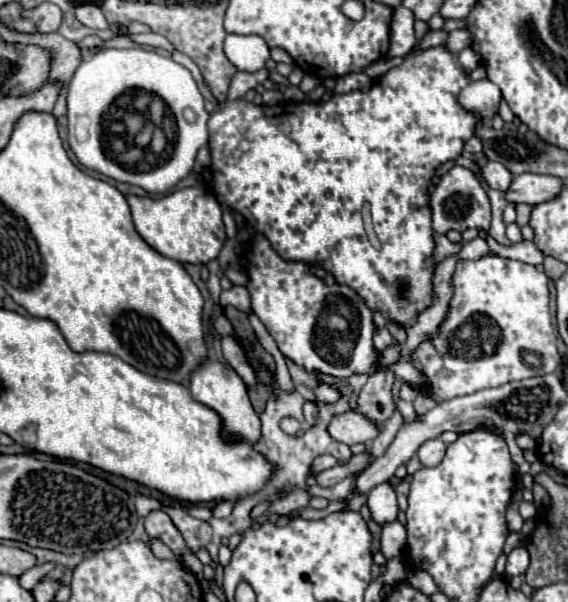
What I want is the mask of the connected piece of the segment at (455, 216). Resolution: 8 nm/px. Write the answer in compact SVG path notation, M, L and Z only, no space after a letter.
M455 165L445 177L441 177L439 185L431 193L431 207L433 207L433 229L435 233L447 233L449 229L465 231L467 227L477 227L489 231L491 223L491 203L489 197L477 179L477 175L467 169Z

